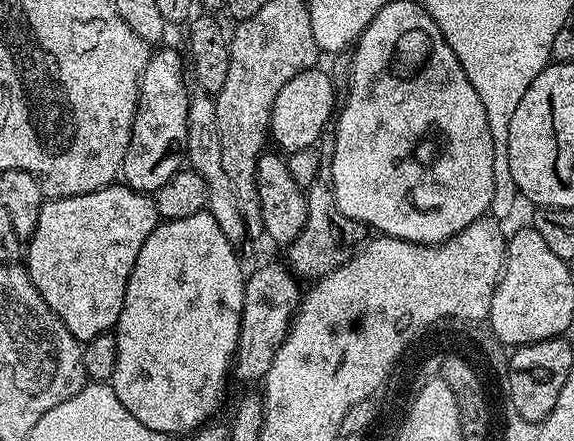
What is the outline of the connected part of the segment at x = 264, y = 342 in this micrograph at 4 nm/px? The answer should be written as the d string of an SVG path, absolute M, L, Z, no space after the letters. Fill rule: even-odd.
M285 264L282 265L262 265L246 277L238 352L234 354L232 366L233 380L261 382L290 330L290 322L300 304L300 289L298 293L299 282L295 274Z

